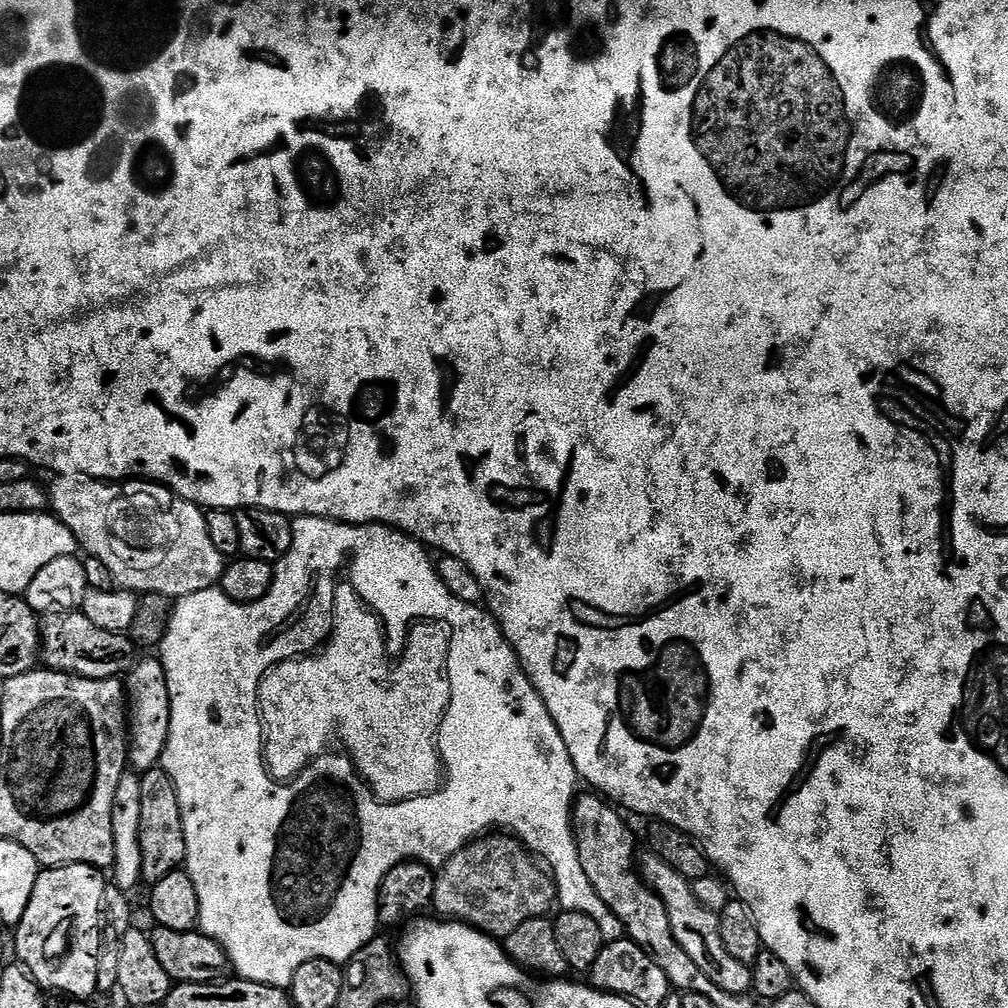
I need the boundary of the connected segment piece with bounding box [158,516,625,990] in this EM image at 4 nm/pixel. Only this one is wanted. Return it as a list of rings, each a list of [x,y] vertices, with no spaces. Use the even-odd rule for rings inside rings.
[[[298,516],[292,520],[292,545],[288,553],[277,560],[272,573],[272,585],[267,594],[253,604],[239,604],[219,590],[199,592],[190,598],[175,601],[174,614],[168,623],[168,634],[158,646],[158,659],[164,666],[166,682],[170,690],[170,734],[160,756],[160,764],[167,776],[174,782],[174,790],[178,794],[178,806],[182,810],[182,830],[186,838],[186,854],[184,864],[188,877],[194,882],[194,890],[198,890],[200,903],[199,931],[203,932],[228,956],[228,963],[235,975],[241,980],[262,982],[275,988],[291,989],[294,970],[302,966],[302,962],[311,960],[329,960],[338,965],[345,965],[366,942],[377,935],[376,928],[380,924],[378,918],[378,890],[382,878],[407,860],[417,860],[433,870],[444,867],[451,856],[458,854],[466,845],[493,830],[503,830],[519,840],[533,856],[546,865],[556,885],[556,899],[559,907],[565,912],[586,914],[598,922],[598,930],[602,930],[605,941],[619,940],[625,935],[624,924],[598,898],[598,890],[586,878],[586,870],[582,870],[582,858],[578,854],[576,834],[572,830],[572,805],[578,795],[578,777],[576,767],[570,758],[570,750],[566,750],[566,742],[562,742],[562,734],[558,734],[558,726],[554,726],[554,718],[546,710],[538,690],[530,682],[520,665],[516,651],[502,634],[500,625],[492,619],[483,607],[466,606],[456,600],[450,590],[446,590],[446,582],[438,574],[429,549],[405,532],[398,532],[383,524],[340,524],[336,520],[323,520],[317,516]],[[344,556],[356,556],[356,584],[360,584],[360,592],[384,612],[384,620],[388,620],[388,636],[392,636],[392,648],[400,648],[400,640],[404,640],[404,624],[413,617],[436,617],[448,620],[452,628],[456,628],[456,640],[452,640],[452,712],[448,712],[448,724],[444,724],[444,756],[448,756],[448,768],[452,768],[452,780],[448,780],[448,792],[440,792],[440,796],[428,796],[428,800],[416,800],[416,804],[400,804],[400,808],[376,808],[372,800],[368,800],[368,792],[359,787],[360,780],[352,776],[352,768],[348,768],[348,760],[320,760],[320,764],[312,764],[308,772],[304,772],[304,780],[296,780],[292,788],[276,788],[276,784],[268,784],[268,776],[264,776],[264,768],[260,768],[260,752],[256,752],[256,680],[260,680],[260,672],[272,664],[272,660],[284,660],[284,656],[292,656],[292,652],[304,652],[304,648],[312,648],[324,632],[328,632],[328,588],[332,588],[332,572],[336,572],[336,564],[344,560]]]

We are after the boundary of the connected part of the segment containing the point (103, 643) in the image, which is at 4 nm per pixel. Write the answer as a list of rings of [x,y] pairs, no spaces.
[[[50,612],[43,617],[40,626],[40,642],[42,645],[42,660],[53,672],[64,672],[68,676],[81,676],[91,680],[110,680],[123,677],[131,672],[133,664],[138,659],[138,649],[131,639],[123,632],[111,632],[101,630],[94,626],[90,618],[86,618],[83,612]]]

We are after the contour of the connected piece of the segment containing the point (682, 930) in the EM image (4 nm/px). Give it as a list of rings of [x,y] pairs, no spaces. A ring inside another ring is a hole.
[[[641,855],[638,860],[640,879],[649,885],[667,906],[670,914],[670,930],[674,934],[678,946],[682,946],[682,950],[686,950],[686,954],[690,954],[694,966],[698,966],[698,970],[702,970],[702,974],[706,974],[706,978],[710,978],[710,982],[714,982],[714,986],[726,990],[726,994],[731,996],[749,995],[752,992],[751,967],[738,962],[738,958],[734,958],[726,950],[726,946],[722,942],[719,915],[706,910],[706,906],[702,906],[698,902],[695,887],[685,876],[678,874],[678,870],[671,868],[660,856],[647,855]]]

